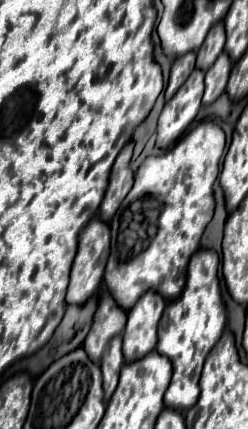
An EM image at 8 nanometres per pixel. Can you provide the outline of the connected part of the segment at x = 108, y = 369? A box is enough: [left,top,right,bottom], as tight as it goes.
[102,335,124,401]

